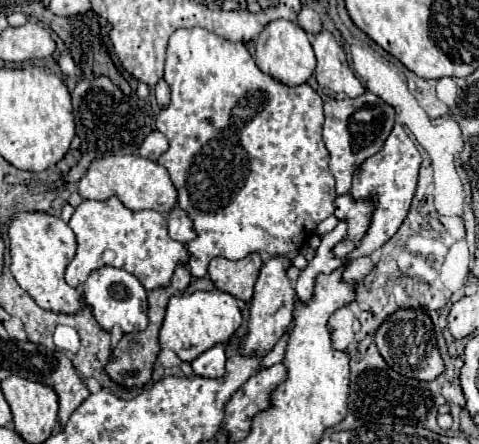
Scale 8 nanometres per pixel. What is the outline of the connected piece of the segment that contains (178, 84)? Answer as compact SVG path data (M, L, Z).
M184 27L184 29L178 29L170 37L168 49L166 49L164 81L170 87L172 99L170 99L168 107L160 109L160 113L156 117L156 129L166 135L166 139L170 141L170 147L158 159L158 163L168 169L168 175L170 175L170 179L172 179L176 191L178 191L178 205L192 217L194 227L196 227L196 239L192 239L188 243L188 253L190 253L188 267L190 267L192 277L196 277L196 279L206 277L208 263L210 263L212 257L224 257L224 259L230 259L230 261L238 261L238 259L244 259L248 253L254 253L254 251L266 253L266 255L280 255L280 253L298 251L306 243L306 239L314 233L316 225L334 213L332 201L336 197L336 191L334 191L334 177L332 177L330 167L328 167L330 157L328 157L328 151L326 151L324 141L322 141L324 115L322 115L320 95L308 83L288 87L288 85L276 81L274 77L270 77L270 75L266 75L258 69L258 65L254 63L254 59L248 53L244 43L230 43L230 41L226 41L226 39L206 31L206 29L200 29L200 27L192 27L192 29Z

